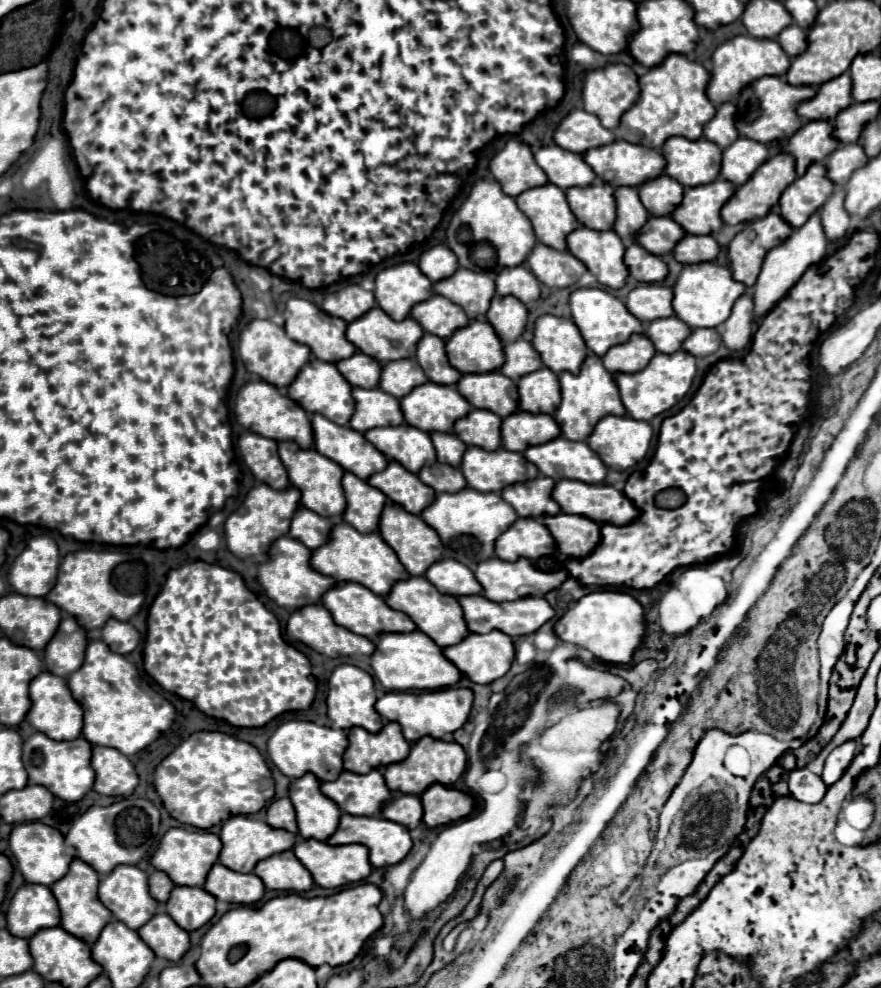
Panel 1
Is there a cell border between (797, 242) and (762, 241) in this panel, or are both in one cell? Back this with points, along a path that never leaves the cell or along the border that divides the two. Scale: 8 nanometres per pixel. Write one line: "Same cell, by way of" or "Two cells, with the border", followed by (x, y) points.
Two cells, with the border (750, 289), (756, 284), (766, 253), (768, 253), (770, 249), (776, 247), (776, 245), (780, 245), (782, 241), (785, 241), (792, 234), (793, 229)

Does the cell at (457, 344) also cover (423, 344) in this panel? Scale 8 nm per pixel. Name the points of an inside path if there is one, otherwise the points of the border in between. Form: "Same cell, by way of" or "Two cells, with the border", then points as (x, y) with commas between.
Two cells, with the border (445, 340), (445, 350), (446, 355), (448, 356), (448, 361), (450, 362), (450, 365), (452, 365), (454, 369), (460, 371), (461, 374)

